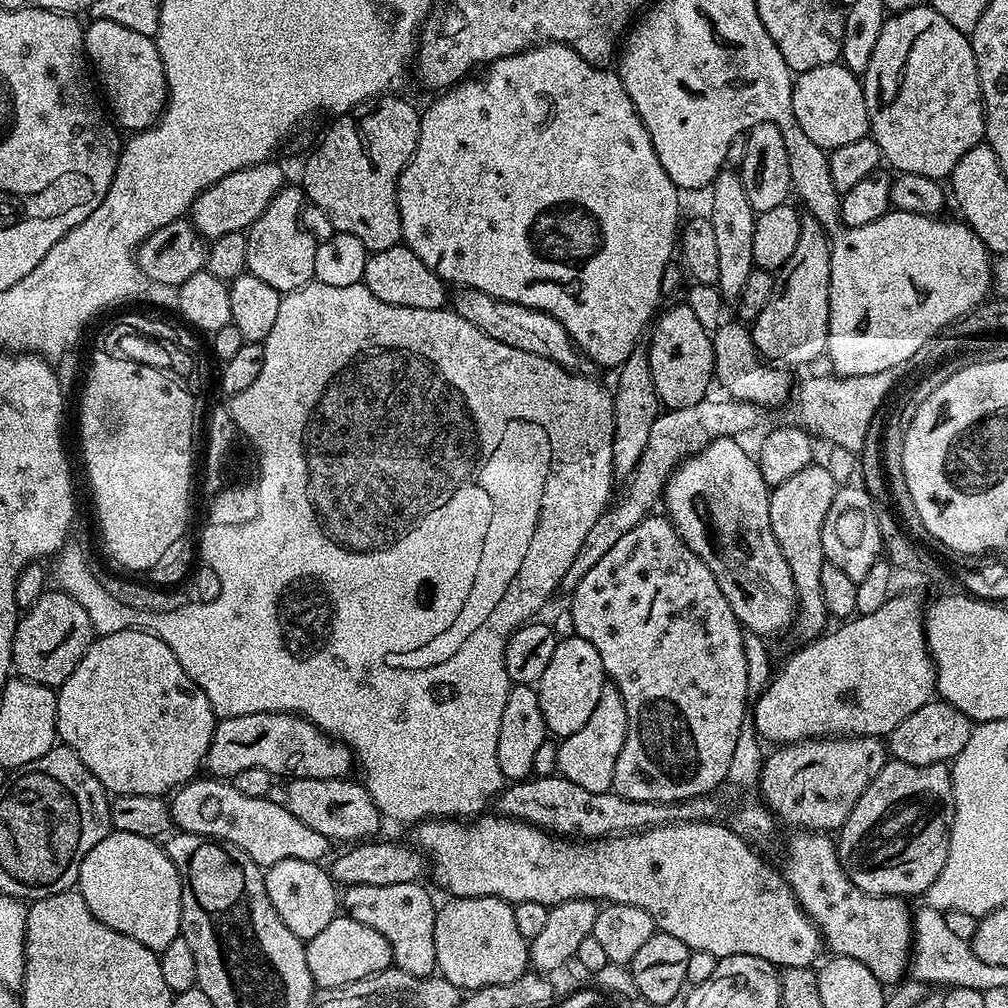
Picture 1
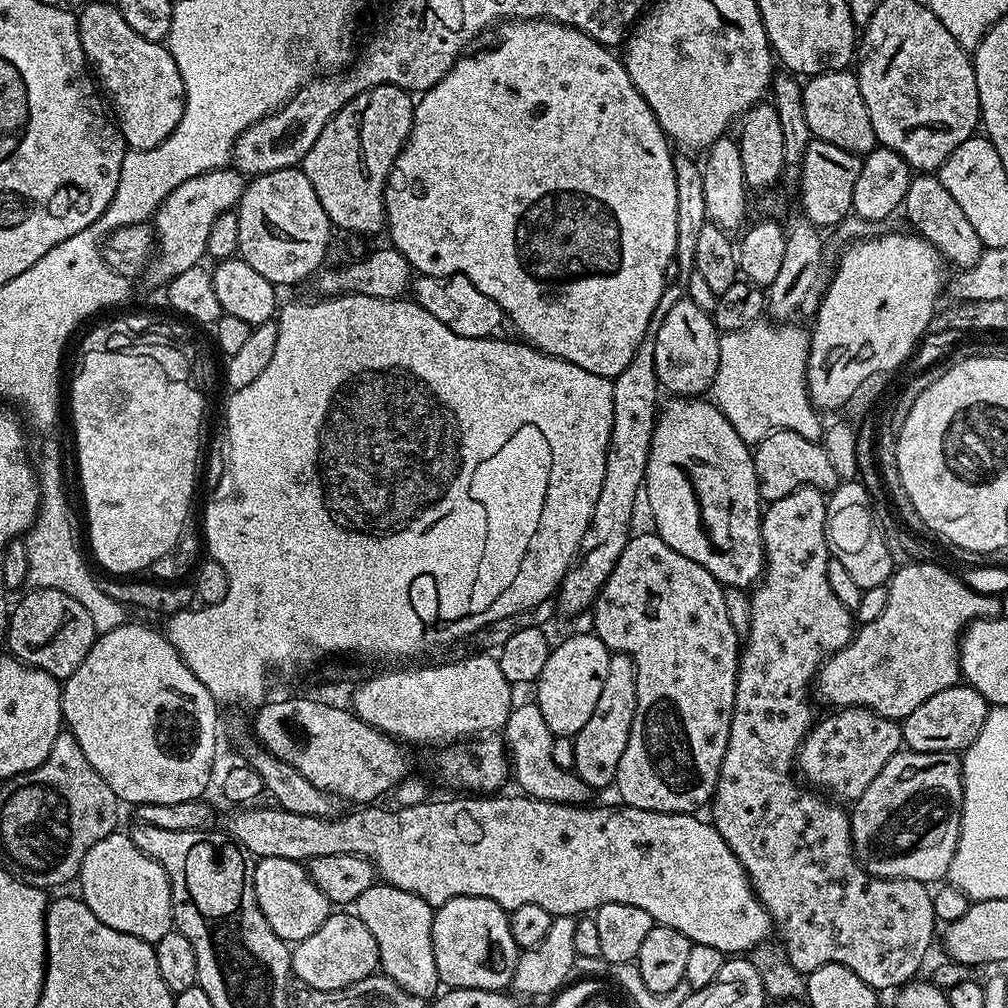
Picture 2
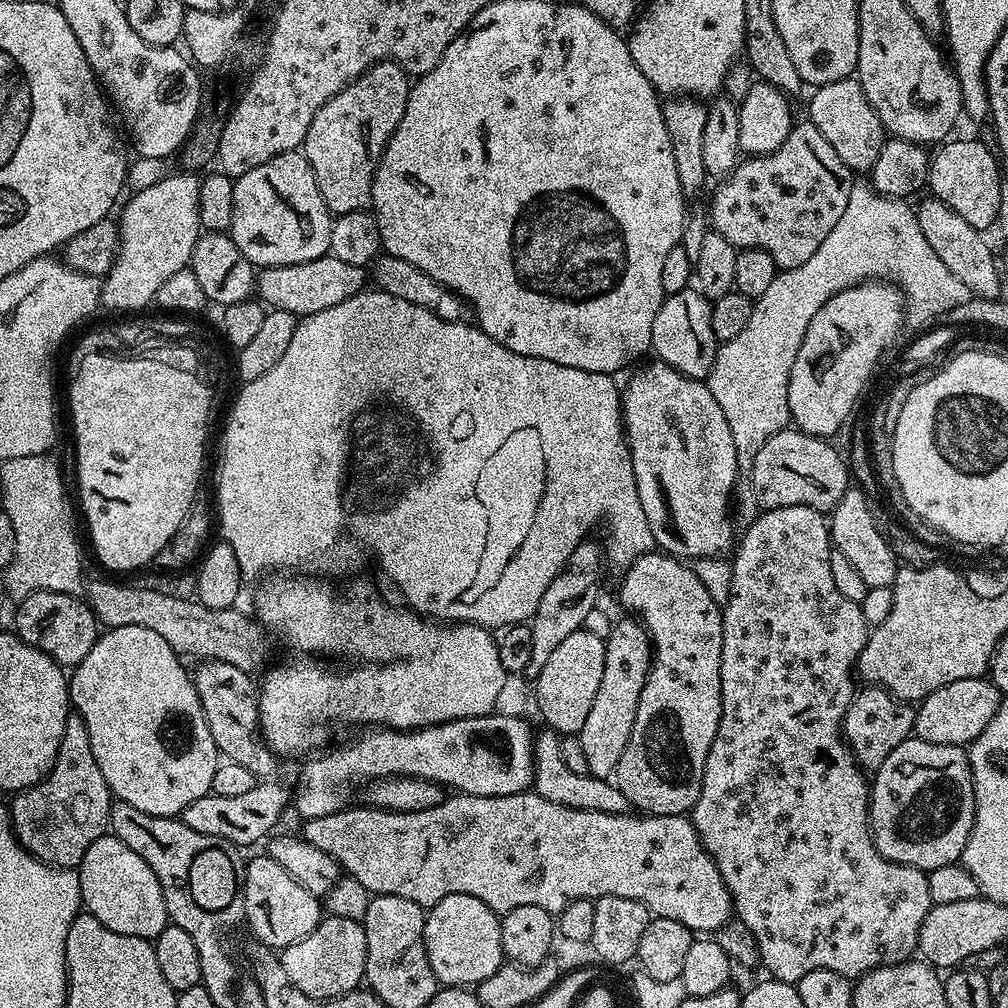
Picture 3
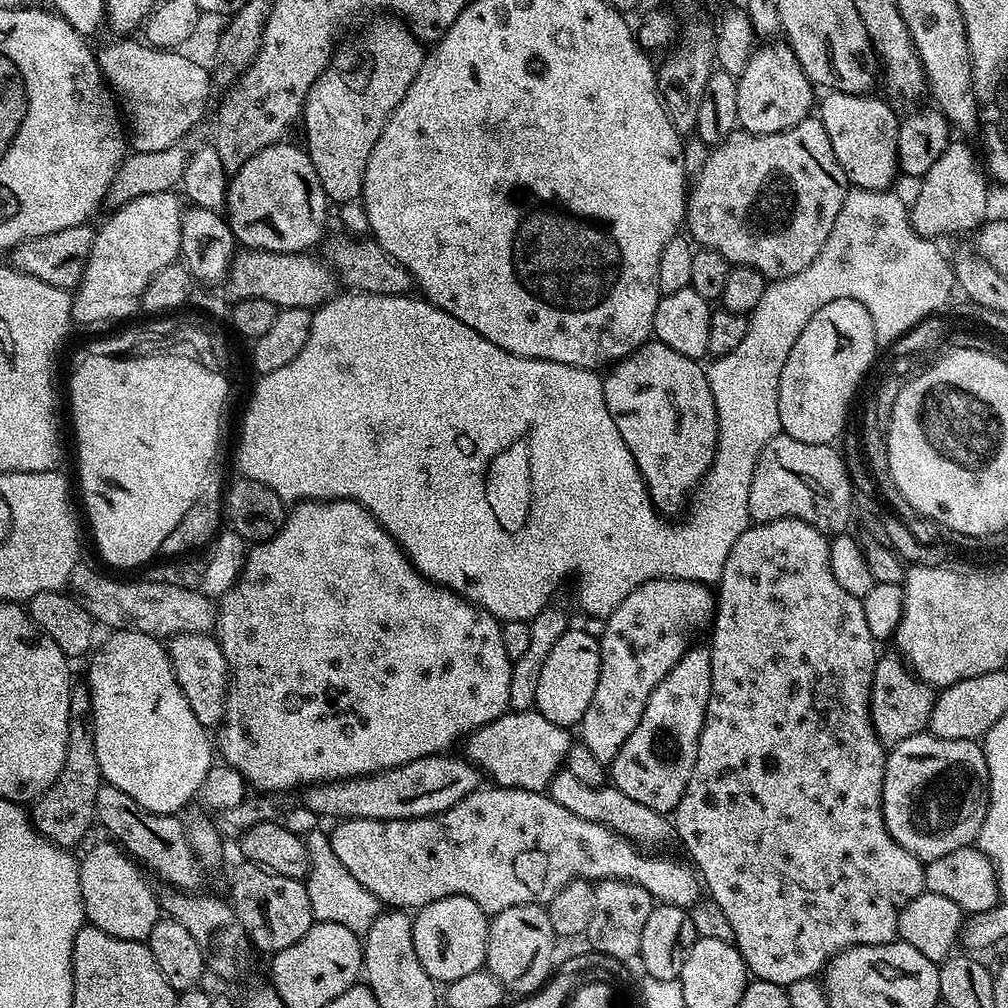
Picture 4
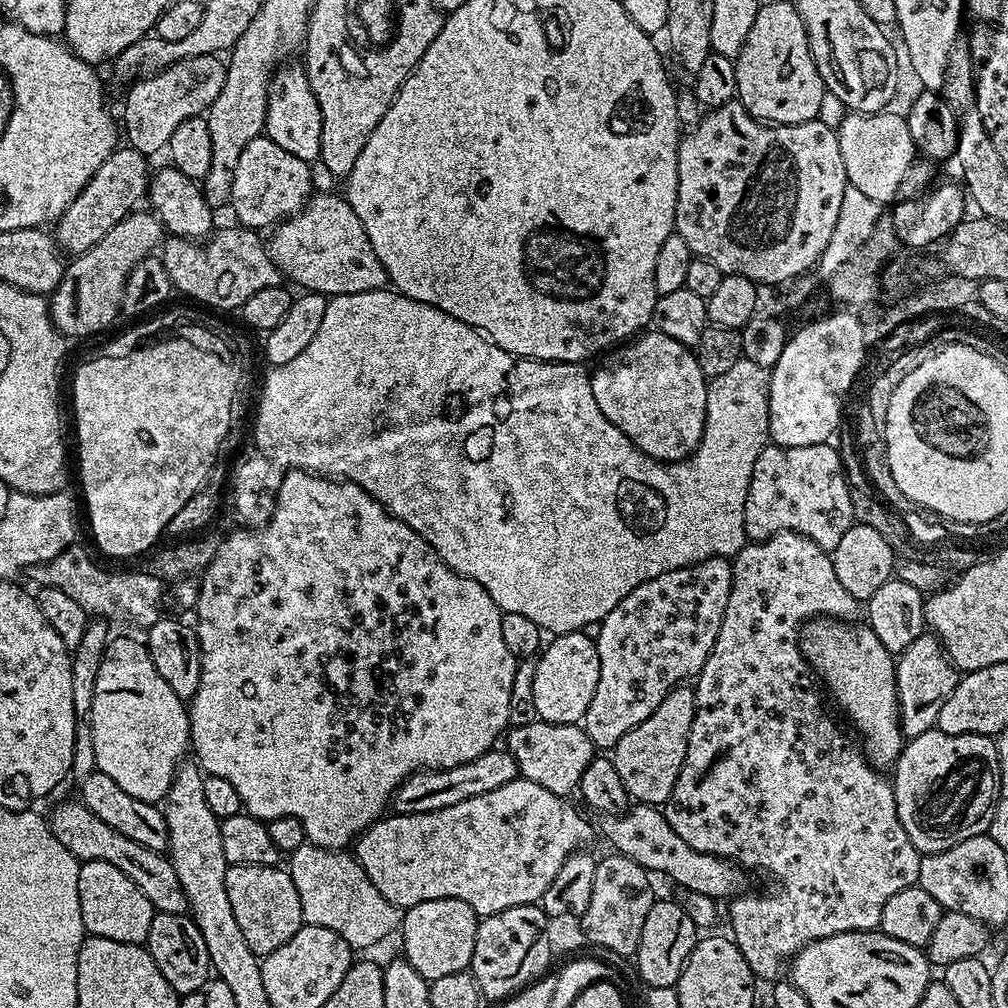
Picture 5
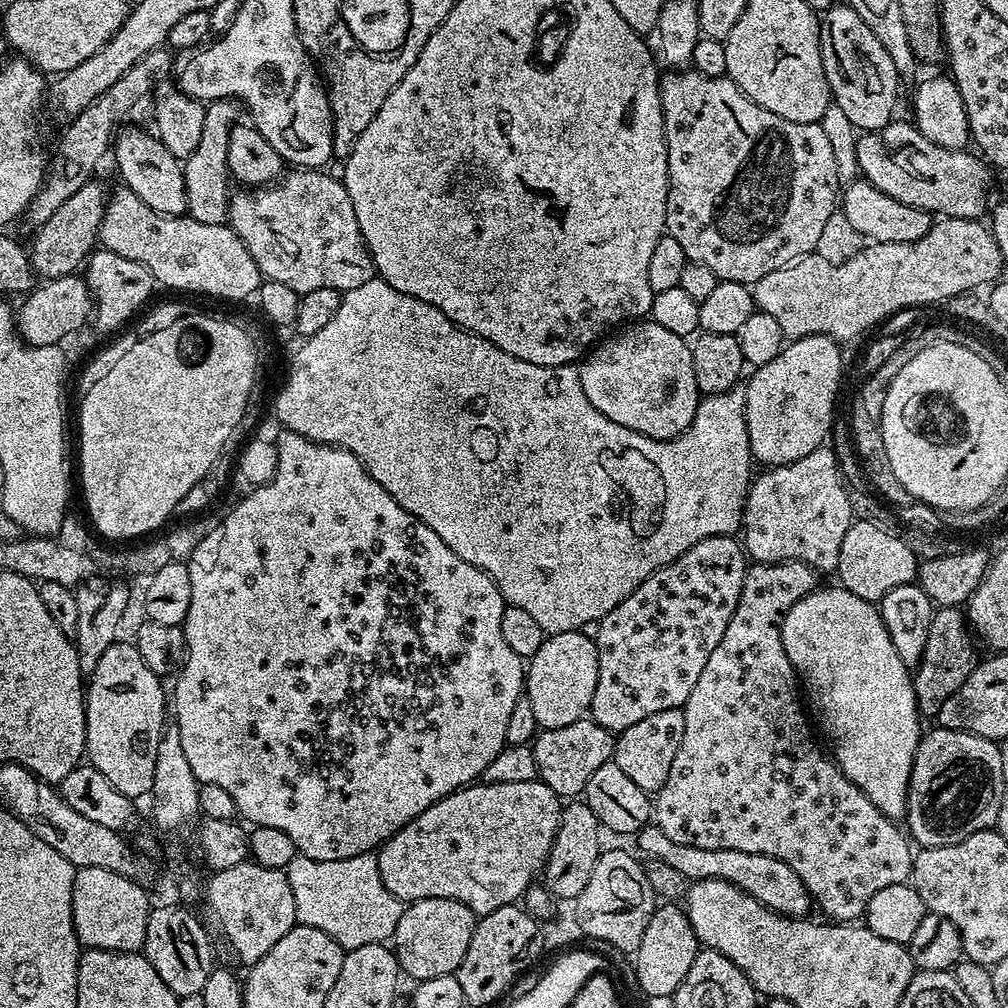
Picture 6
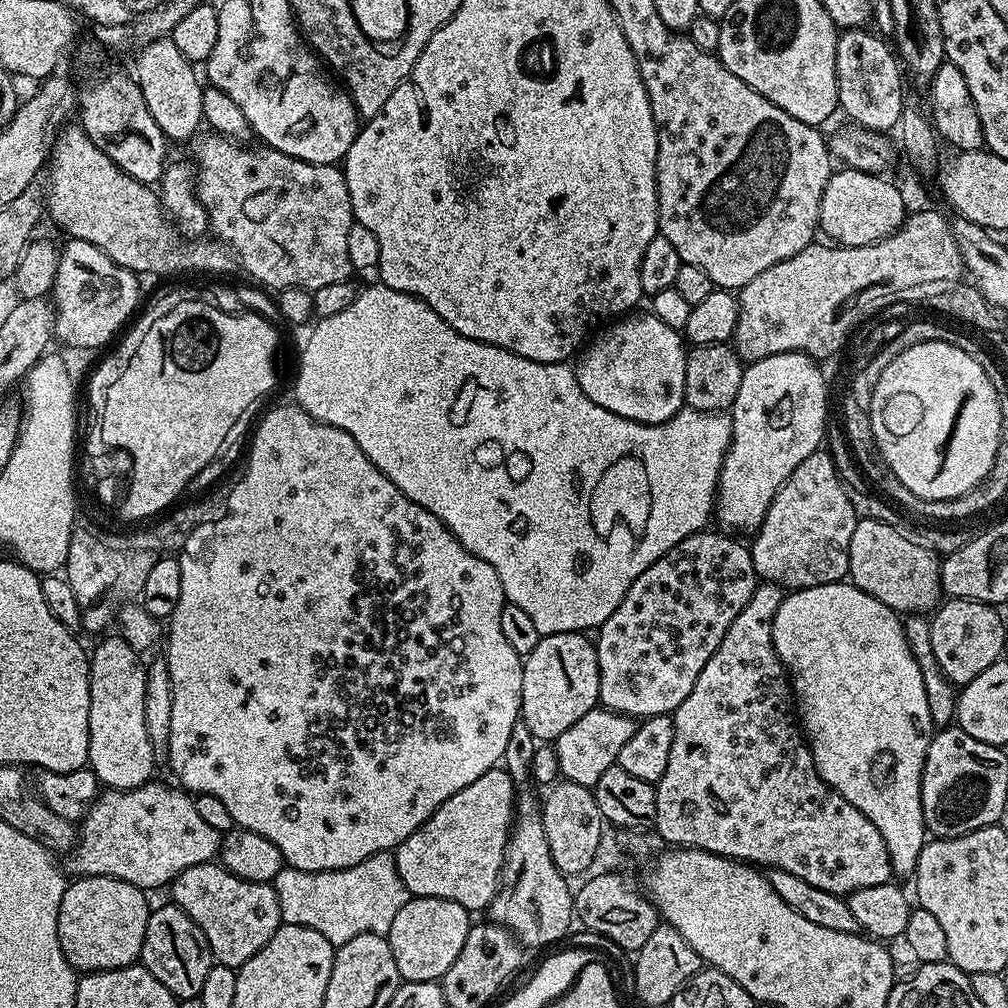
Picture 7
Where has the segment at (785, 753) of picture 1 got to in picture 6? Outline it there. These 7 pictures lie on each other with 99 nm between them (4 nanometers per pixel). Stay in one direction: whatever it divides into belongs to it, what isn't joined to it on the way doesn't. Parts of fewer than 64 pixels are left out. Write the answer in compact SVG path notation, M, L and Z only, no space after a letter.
M944 606L932 617L932 625L928 631L928 641L924 647L924 659L915 669L912 685L916 695L916 704L920 707L921 717L935 718L938 710L942 710L942 702L950 698L950 694L959 692L978 663L978 655L972 649L972 640L968 637L969 625L966 616L959 607Z

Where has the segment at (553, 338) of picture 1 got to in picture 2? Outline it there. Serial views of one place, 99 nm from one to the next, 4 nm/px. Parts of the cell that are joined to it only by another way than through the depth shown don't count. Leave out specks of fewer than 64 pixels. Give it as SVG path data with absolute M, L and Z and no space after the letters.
M417 275L410 285L410 296L415 304L422 306L442 326L454 330L462 338L482 338L490 340L505 335L506 317L502 306L494 302L494 298L486 298L474 282L465 276L421 276Z

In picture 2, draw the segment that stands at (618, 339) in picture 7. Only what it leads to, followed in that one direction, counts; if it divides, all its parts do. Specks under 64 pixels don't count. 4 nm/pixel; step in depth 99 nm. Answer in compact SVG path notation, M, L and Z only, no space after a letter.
M668 398L663 401L654 426L642 492L646 500L648 496L648 508L656 523L654 531L670 550L678 550L678 554L686 554L690 562L698 562L698 566L710 570L722 586L748 590L763 577L762 501L756 457L711 399Z

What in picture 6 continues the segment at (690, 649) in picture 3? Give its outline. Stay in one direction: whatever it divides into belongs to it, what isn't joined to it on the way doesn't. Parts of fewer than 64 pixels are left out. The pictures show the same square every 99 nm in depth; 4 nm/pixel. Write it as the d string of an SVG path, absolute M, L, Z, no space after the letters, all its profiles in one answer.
M683 707L658 710L658 714L650 714L650 718L642 718L642 722L634 722L634 726L630 726L615 737L614 763L625 771L630 777L630 782L634 782L643 792L655 794L666 782L670 774L670 766L674 766L674 754L678 754L683 733Z

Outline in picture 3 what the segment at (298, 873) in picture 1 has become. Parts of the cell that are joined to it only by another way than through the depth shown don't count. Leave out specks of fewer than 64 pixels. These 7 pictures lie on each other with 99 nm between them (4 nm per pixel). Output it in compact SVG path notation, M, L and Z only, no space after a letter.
M260 854L253 860L249 859L244 865L244 919L246 928L256 935L253 937L259 943L273 950L283 950L294 942L302 942L306 934L317 928L322 919L322 904L314 894L310 894L310 890L298 886L298 882L294 882L294 878L290 878L290 874L286 874L286 870L282 870L282 866L274 862L274 858Z

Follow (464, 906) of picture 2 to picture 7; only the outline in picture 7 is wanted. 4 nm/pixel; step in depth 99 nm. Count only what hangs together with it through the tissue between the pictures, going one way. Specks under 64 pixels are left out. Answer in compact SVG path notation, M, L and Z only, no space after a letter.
M412 896L398 910L394 923L388 931L388 945L394 954L401 981L430 982L443 981L446 970L454 966L454 958L462 951L470 927L470 914L458 902L446 898Z

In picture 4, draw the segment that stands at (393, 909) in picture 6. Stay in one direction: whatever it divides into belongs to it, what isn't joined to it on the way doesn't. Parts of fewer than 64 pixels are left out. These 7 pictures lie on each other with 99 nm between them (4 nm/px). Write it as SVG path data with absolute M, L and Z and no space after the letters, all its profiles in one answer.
M327 831L312 832L306 837L306 843L310 857L306 887L313 921L338 922L338 926L346 926L346 930L354 930L357 934L368 932L382 911L379 898L370 894L370 890L366 890L366 886L362 886L362 882L358 882L358 878L354 878L354 874L350 874L342 862L338 862L338 854L334 854Z

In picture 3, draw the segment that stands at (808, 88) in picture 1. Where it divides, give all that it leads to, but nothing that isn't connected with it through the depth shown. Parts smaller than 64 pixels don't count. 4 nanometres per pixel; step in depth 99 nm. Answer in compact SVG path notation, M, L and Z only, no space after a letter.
M849 78L821 84L813 92L816 93L808 104L807 119L820 131L822 138L834 146L838 158L842 158L842 162L846 162L853 173L871 173L874 162L878 162L878 154L882 154L886 133L884 123L878 118L874 106L870 106L862 86Z

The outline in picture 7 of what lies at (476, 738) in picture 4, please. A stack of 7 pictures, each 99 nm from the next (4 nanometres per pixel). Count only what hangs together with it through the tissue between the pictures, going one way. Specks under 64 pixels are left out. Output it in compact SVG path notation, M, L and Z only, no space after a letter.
M597 706L590 709L570 730L566 730L556 741L554 747L558 754L560 776L578 786L595 789L598 778L607 768L613 767L622 754L622 746L634 734L637 721L621 712L611 712L609 708Z

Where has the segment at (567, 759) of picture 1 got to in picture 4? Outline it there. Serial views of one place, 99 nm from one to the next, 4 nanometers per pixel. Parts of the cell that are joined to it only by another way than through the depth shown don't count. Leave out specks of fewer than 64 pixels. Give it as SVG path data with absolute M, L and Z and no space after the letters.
M661 578L659 580L647 580L642 586L638 586L630 593L614 611L603 621L604 633L599 633L600 641L600 673L598 674L598 690L594 690L594 698L590 698L590 706L586 706L586 714L580 719L578 725L579 743L587 746L594 753L594 758L598 758L598 762L602 762L605 766L611 765L612 760L618 754L618 750L622 750L622 742L626 742L626 738L630 738L630 734L634 734L634 726L638 726L638 718L642 718L642 710L646 710L646 702L650 698L650 694L654 690L654 686L658 686L658 682L662 682L662 678L666 678L666 674L670 674L670 670L674 668L677 662L684 657L685 652L690 647L692 632L696 632L699 628L707 629L711 625L716 614L716 592L709 585L700 584L697 580L677 580L675 578Z

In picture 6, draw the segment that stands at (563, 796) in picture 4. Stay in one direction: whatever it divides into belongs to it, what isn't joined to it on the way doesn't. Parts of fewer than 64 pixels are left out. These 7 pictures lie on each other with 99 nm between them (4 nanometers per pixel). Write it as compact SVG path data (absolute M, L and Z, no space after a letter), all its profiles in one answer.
M655 826L640 829L638 839L645 857L666 862L666 866L674 866L674 870L678 870L678 874L682 874L685 881L725 880L784 916L800 918L807 913L804 911L807 910L808 904L810 905L810 897L802 878L798 878L798 874L794 874L794 870L786 862L770 854L750 854L746 850L706 850L698 846L686 846L666 838L666 834L662 834L662 830Z

